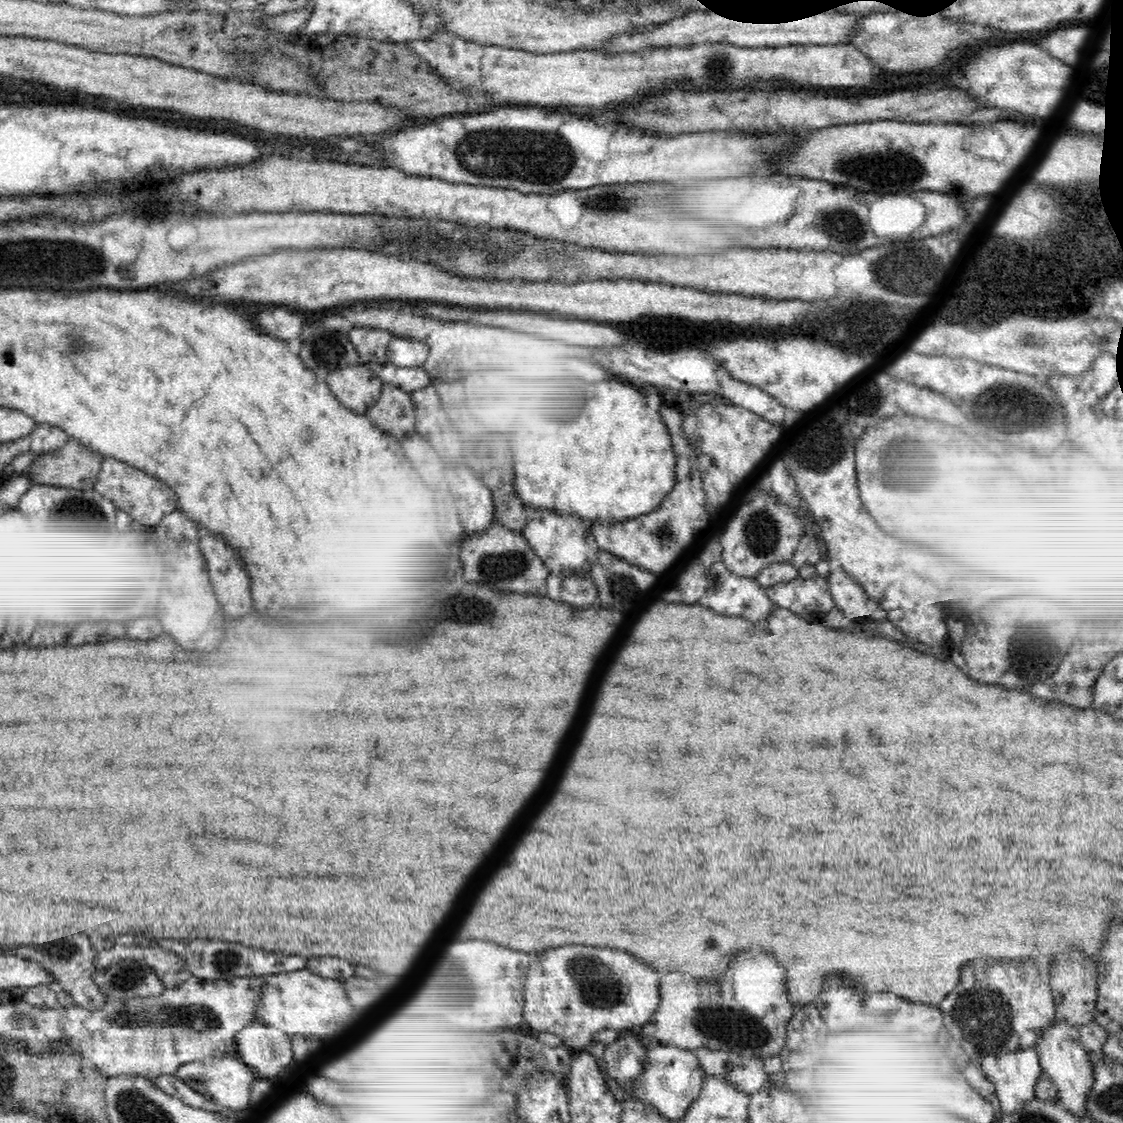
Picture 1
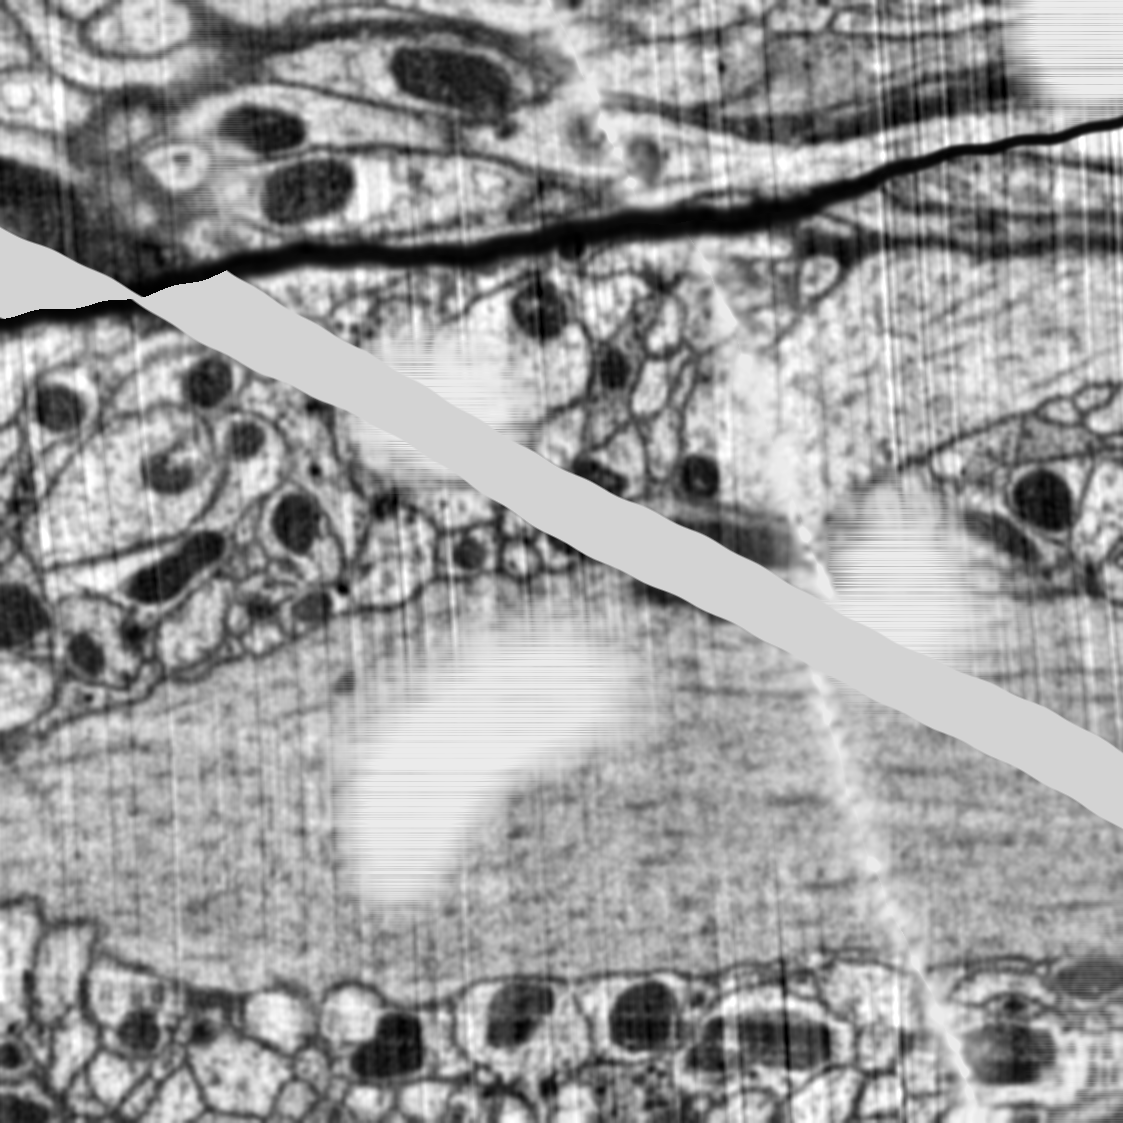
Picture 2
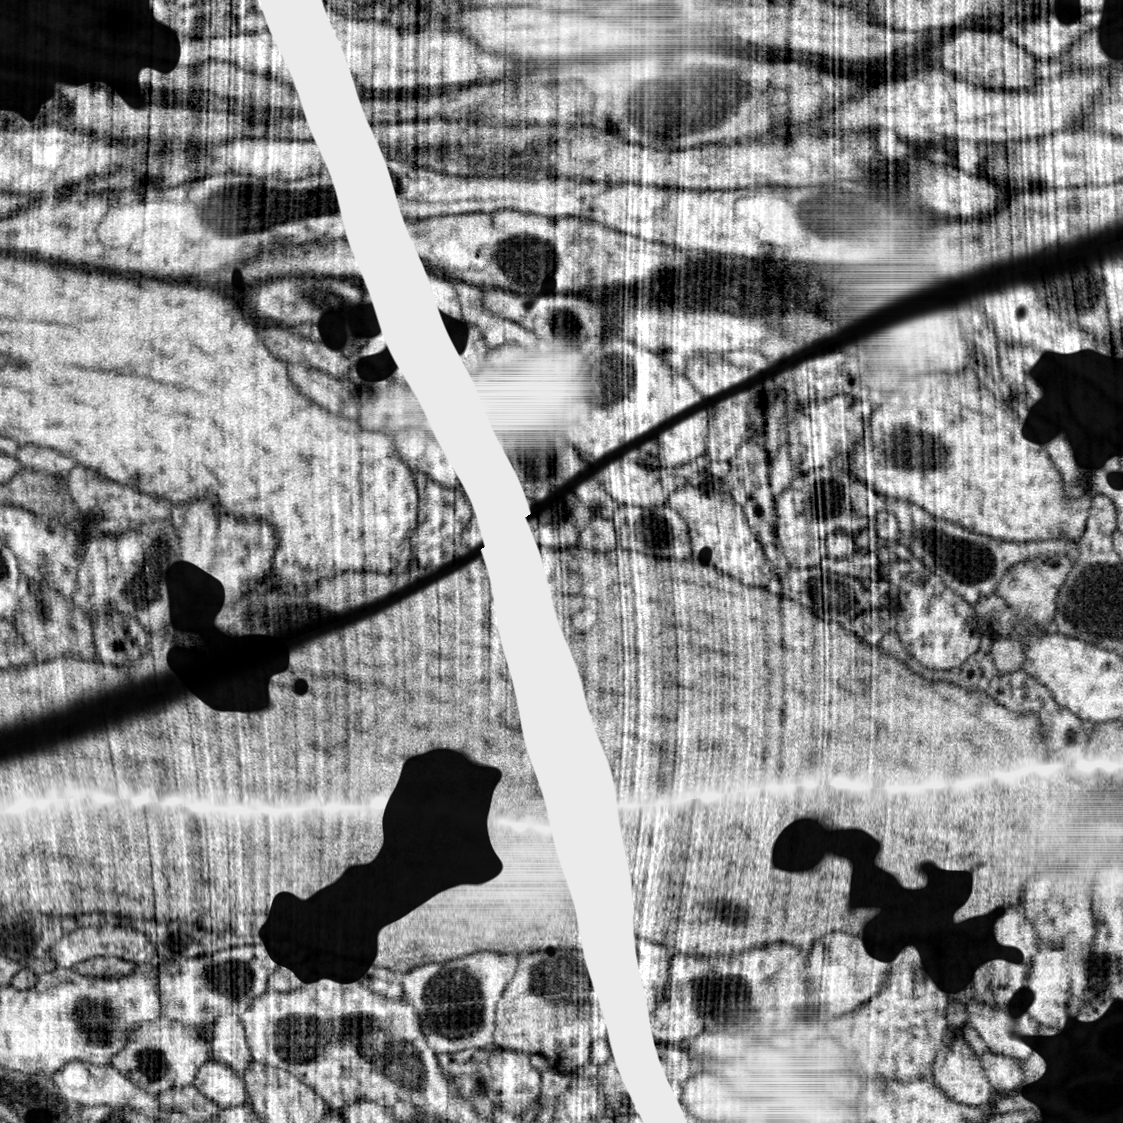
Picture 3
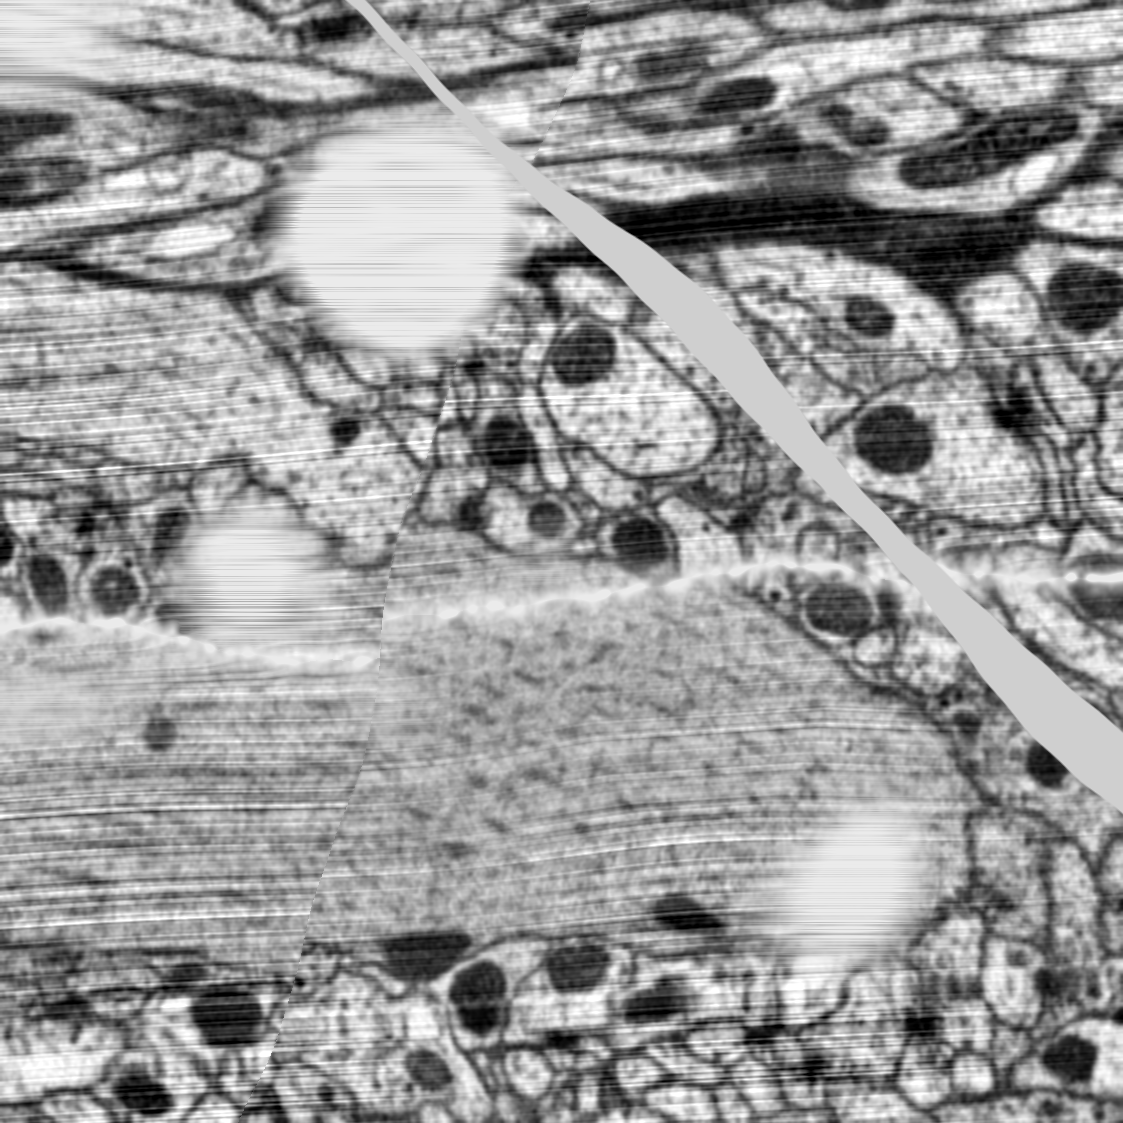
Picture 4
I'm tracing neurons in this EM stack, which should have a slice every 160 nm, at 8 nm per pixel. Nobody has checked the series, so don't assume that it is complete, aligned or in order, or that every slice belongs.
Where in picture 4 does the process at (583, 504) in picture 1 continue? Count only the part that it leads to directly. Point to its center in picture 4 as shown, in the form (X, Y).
(604, 388)

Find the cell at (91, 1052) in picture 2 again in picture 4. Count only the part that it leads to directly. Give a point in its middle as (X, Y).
(1016, 978)

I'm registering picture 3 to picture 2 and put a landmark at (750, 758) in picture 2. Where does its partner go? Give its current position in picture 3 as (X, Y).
(315, 745)

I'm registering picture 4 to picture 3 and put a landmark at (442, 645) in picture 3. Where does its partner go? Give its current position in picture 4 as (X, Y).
(483, 642)

